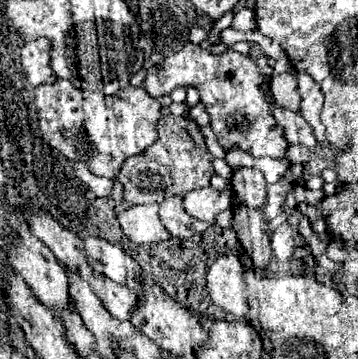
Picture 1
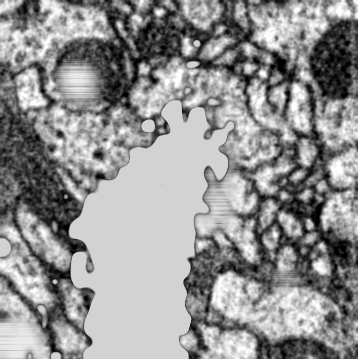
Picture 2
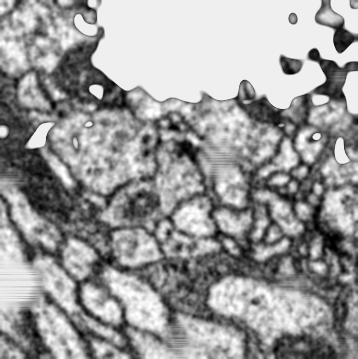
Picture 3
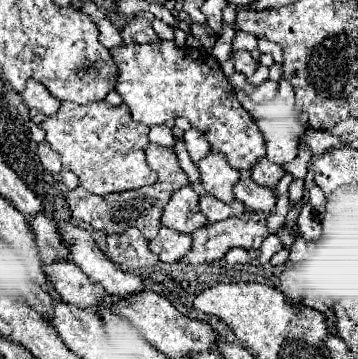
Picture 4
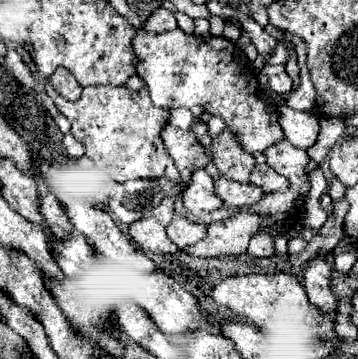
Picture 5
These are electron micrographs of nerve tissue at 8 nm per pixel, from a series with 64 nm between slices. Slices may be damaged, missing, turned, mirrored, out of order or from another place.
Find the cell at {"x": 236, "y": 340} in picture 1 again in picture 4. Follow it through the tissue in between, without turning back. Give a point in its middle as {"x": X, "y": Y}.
{"x": 159, "y": 323}

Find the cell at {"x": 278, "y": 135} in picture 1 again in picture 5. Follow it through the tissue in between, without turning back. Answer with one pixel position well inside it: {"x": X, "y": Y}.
{"x": 183, "y": 72}

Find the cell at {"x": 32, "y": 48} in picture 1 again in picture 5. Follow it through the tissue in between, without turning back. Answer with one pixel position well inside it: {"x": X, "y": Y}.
{"x": 63, "y": 81}

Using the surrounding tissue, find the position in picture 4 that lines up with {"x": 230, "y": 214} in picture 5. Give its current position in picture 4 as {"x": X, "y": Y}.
{"x": 208, "y": 227}

